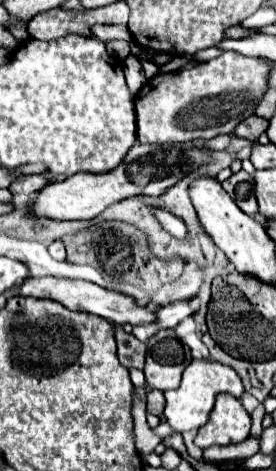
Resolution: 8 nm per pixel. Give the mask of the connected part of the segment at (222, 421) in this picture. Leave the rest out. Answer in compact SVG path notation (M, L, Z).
M222 393L220 397L216 397L216 405L210 413L208 423L198 429L194 443L200 449L240 443L250 435L250 423L252 419L242 403L236 397Z

